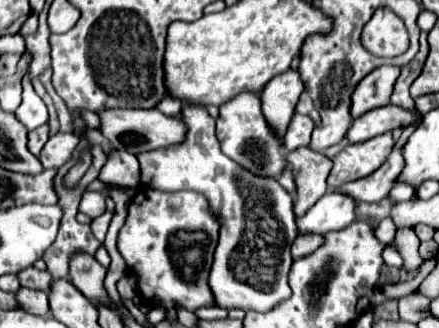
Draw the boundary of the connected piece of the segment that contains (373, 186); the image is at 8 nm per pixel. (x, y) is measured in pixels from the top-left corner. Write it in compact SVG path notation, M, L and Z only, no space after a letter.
M415 109L415 113L418 118L417 123L404 129L397 145L395 145L395 149L393 149L393 153L389 155L389 159L375 173L371 173L369 177L357 179L357 181L349 181L349 183L337 187L335 191L349 195L357 203L379 203L381 199L385 199L389 195L391 187L395 185L395 179L397 179L397 175L401 173L401 167L403 167L401 147L407 143L407 137L413 133L421 121L422 115L420 112Z

